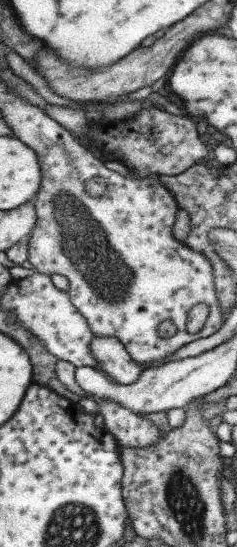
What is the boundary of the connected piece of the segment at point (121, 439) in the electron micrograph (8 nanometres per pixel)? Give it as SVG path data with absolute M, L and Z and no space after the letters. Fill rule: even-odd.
M100 400L98 414L102 415L105 430L119 447L150 447L160 439L160 432L152 421L141 415L132 414L116 406L116 403Z

